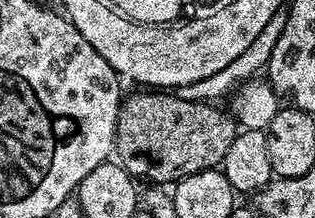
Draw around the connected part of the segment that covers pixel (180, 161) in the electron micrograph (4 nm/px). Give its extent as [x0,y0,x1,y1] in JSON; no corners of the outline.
[115,90,238,184]

